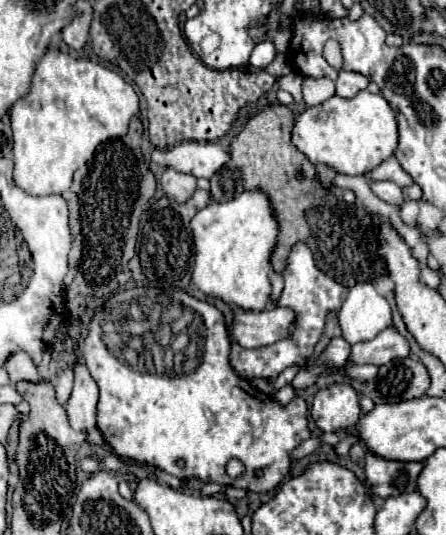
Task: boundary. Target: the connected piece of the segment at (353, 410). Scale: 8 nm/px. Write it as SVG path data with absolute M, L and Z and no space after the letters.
M333 384L319 390L313 398L311 418L323 432L351 430L361 416L359 396L347 384Z

